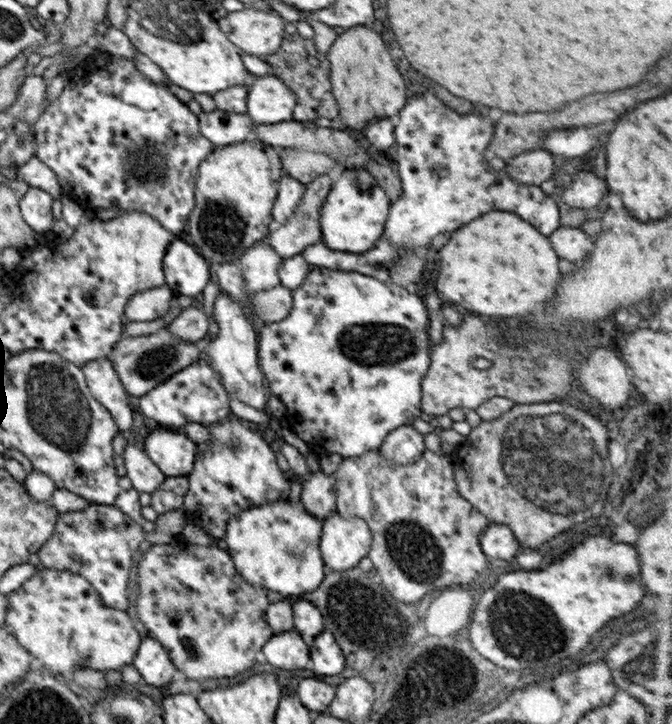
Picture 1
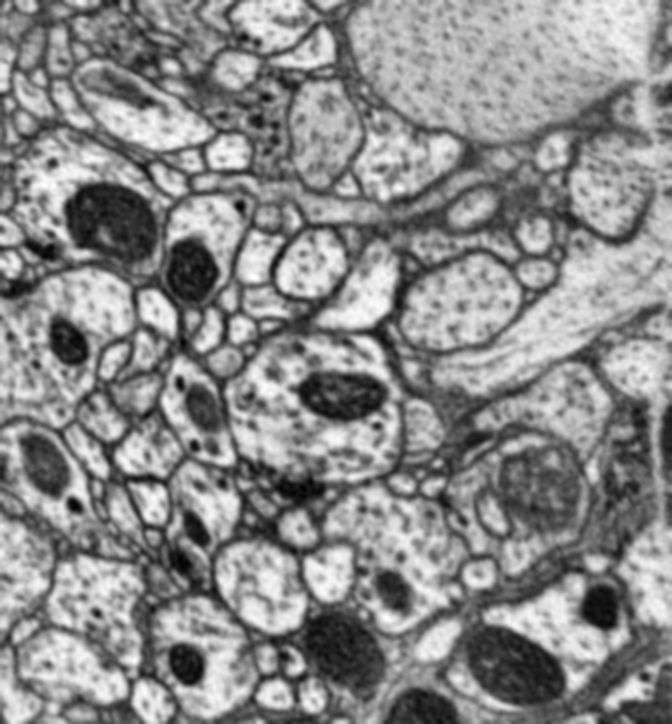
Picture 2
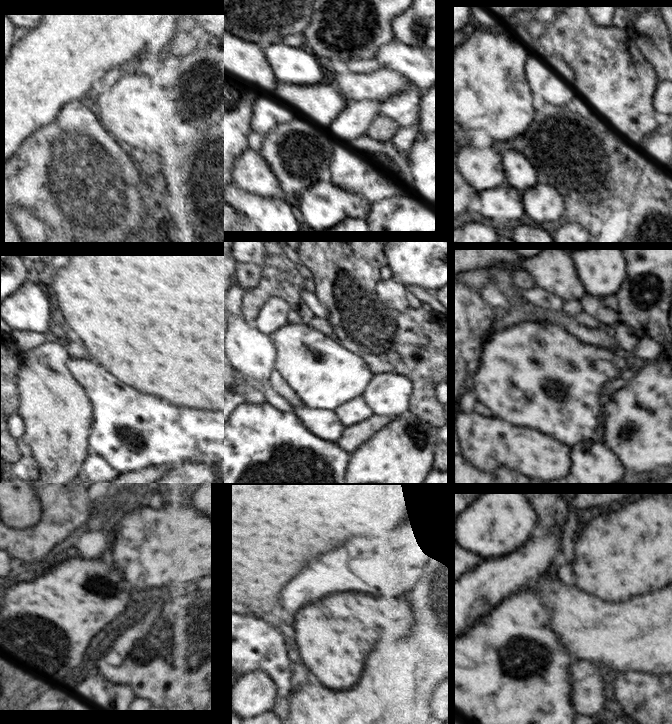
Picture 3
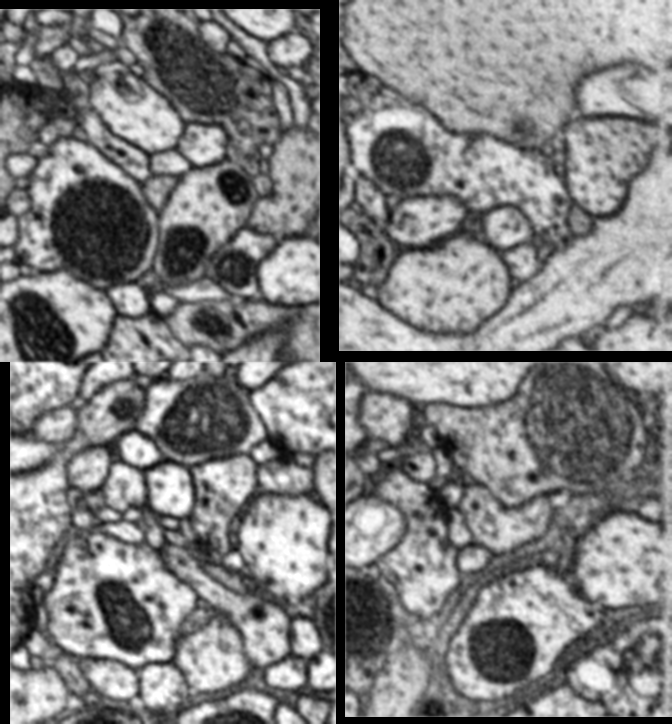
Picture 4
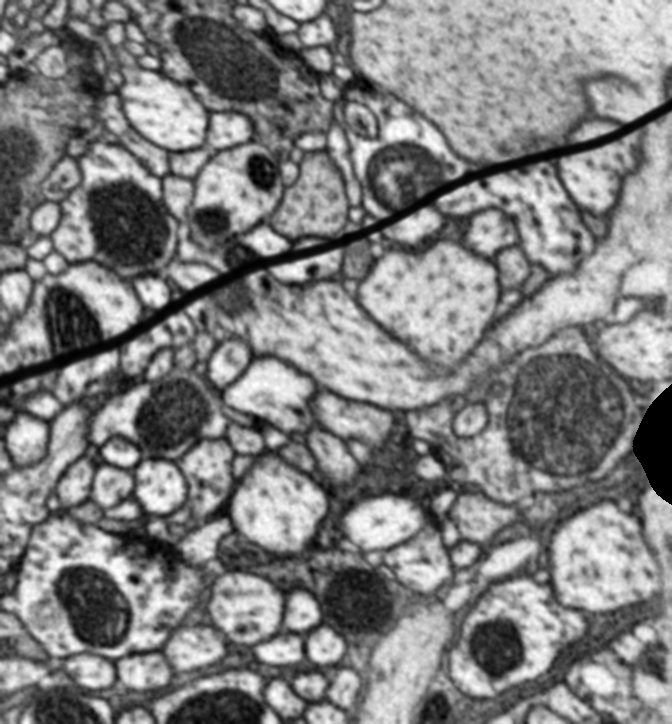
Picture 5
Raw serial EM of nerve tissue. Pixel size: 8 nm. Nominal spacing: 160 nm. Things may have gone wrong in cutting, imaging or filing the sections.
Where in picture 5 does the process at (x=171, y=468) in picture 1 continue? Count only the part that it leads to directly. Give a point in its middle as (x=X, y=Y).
(x=160, y=489)

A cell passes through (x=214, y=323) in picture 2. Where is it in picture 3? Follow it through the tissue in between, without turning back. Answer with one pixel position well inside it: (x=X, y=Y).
(x=354, y=122)

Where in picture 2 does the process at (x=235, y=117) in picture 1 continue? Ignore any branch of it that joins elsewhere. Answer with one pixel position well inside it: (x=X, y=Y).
(x=175, y=184)

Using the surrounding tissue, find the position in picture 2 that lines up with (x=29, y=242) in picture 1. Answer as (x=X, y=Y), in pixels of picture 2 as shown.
(x=6, y=298)

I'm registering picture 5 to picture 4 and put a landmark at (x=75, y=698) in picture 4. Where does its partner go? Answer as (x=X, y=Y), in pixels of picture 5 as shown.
(x=42, y=689)

